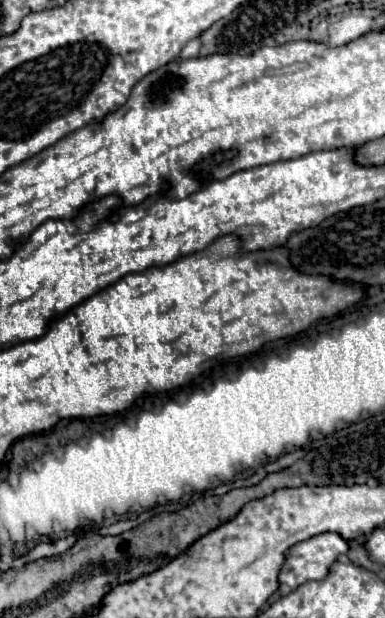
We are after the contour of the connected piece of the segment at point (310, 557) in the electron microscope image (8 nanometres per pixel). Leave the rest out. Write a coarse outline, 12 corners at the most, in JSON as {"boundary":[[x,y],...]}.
{"boundary":[[320,533],[288,551],[278,579],[292,589],[324,579],[350,543]]}

